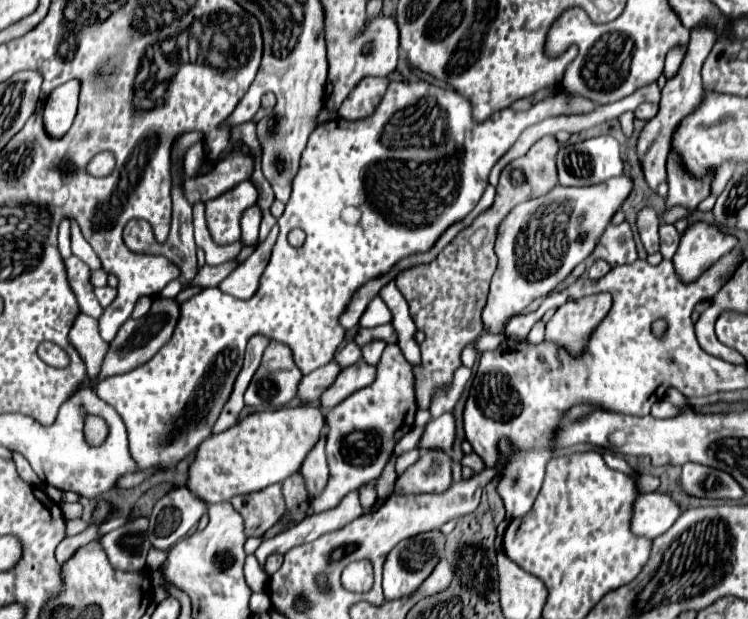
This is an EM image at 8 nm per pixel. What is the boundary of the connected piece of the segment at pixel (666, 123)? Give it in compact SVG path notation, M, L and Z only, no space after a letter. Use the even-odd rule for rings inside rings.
M694 29L694 33L690 33L688 53L686 53L680 69L674 77L670 77L666 81L666 85L662 89L662 101L660 101L658 115L654 119L646 121L646 125L642 127L642 131L638 135L636 155L642 163L644 179L654 193L658 191L658 185L666 181L666 161L668 161L668 153L670 153L670 135L672 135L674 127L680 123L682 117L686 117L686 113L694 111L704 97L704 89L702 89L702 81L700 81L700 69L702 69L704 59L710 53L714 41L716 41L716 37L714 37L714 33L710 33L710 29Z

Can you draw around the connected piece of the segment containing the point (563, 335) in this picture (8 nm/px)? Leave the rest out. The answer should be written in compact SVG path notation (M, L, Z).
M596 293L564 303L546 323L544 341L564 349L570 357L580 357L590 333L594 333L594 329L602 323L602 317L610 311L610 305L610 293Z

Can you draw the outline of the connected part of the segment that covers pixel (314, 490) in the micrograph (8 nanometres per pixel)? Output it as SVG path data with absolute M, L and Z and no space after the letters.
M322 435L322 439L310 451L310 455L306 457L306 461L302 463L302 469L300 469L300 473L306 481L306 491L308 491L310 499L318 497L322 493L322 489L326 487L326 481L328 481L328 465L326 465L324 443L326 443L326 437Z

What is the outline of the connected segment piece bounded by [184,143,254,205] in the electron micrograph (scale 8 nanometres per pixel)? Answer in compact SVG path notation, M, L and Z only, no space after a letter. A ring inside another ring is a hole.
M242 143L234 145L234 153L228 155L224 161L220 161L208 175L198 175L196 179L186 179L186 199L190 205L198 201L214 199L228 189L236 187L240 181L246 181L254 173L254 159L250 155L242 155L240 149Z

